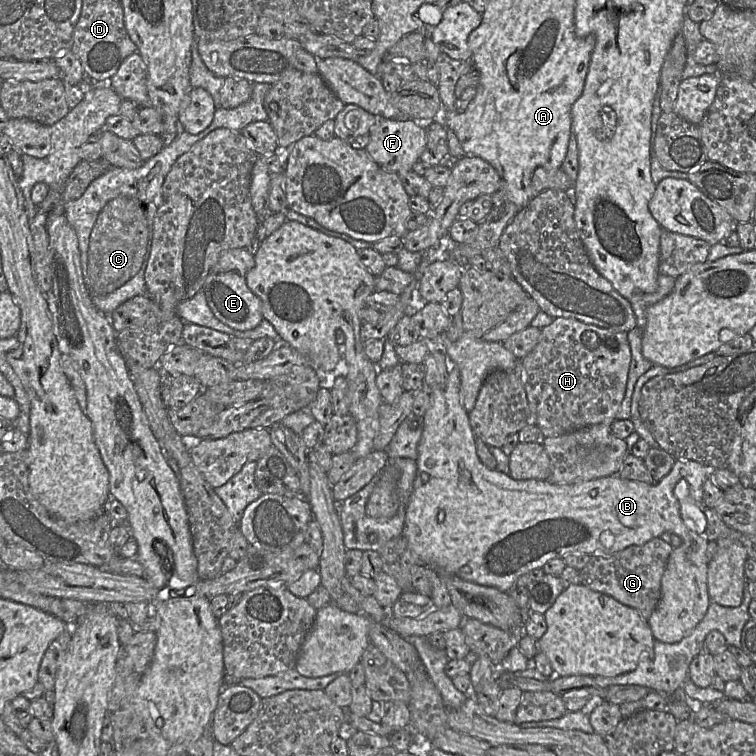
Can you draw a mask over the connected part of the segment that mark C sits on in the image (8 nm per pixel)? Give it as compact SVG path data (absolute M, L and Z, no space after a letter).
M253 83L252 94L247 102L232 109L217 107L211 124L204 131L199 134L190 134L183 130L176 139L164 146L161 151L140 167L111 167L91 181L80 198L64 204L67 222L75 230L78 238L81 267L87 292L101 312L109 315L125 301L146 293L144 274L152 247L154 217L161 204L164 181L176 160L217 128L228 128L240 132L253 122L267 121L268 115L264 108L264 98L270 87L271 84L268 83Z

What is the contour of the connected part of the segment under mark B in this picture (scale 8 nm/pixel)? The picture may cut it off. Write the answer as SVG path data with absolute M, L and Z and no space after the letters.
M454 364L449 366L449 374L444 388L428 391L431 404L428 411L423 415L423 432L418 445L418 457L416 459L417 472L413 484L413 492L409 499L405 512L405 521L402 535L406 538L410 549L421 560L422 565L427 570L427 577L431 583L431 599L433 603L440 606L451 603L445 577L455 575L464 581L473 582L483 586L495 587L502 592L508 592L516 580L523 574L542 568L548 561L554 558L562 558L571 553L584 553L587 555L609 556L624 550L632 545L643 545L653 538L659 538L663 533L669 532L681 538L679 547L672 550L667 561L663 576L661 578L661 597L657 607L648 620L654 640L674 644L688 636L697 624L705 616L711 602L707 588L707 565L706 548L709 540L704 532L707 529L707 521L703 513L703 484L710 474L710 469L692 460L676 460L671 471L657 484L646 484L631 481L612 475L590 481L579 482L572 485L557 485L546 480L514 480L510 475L486 467L479 459L476 451L476 436L471 428L468 412L462 405L460 395L460 371Z

